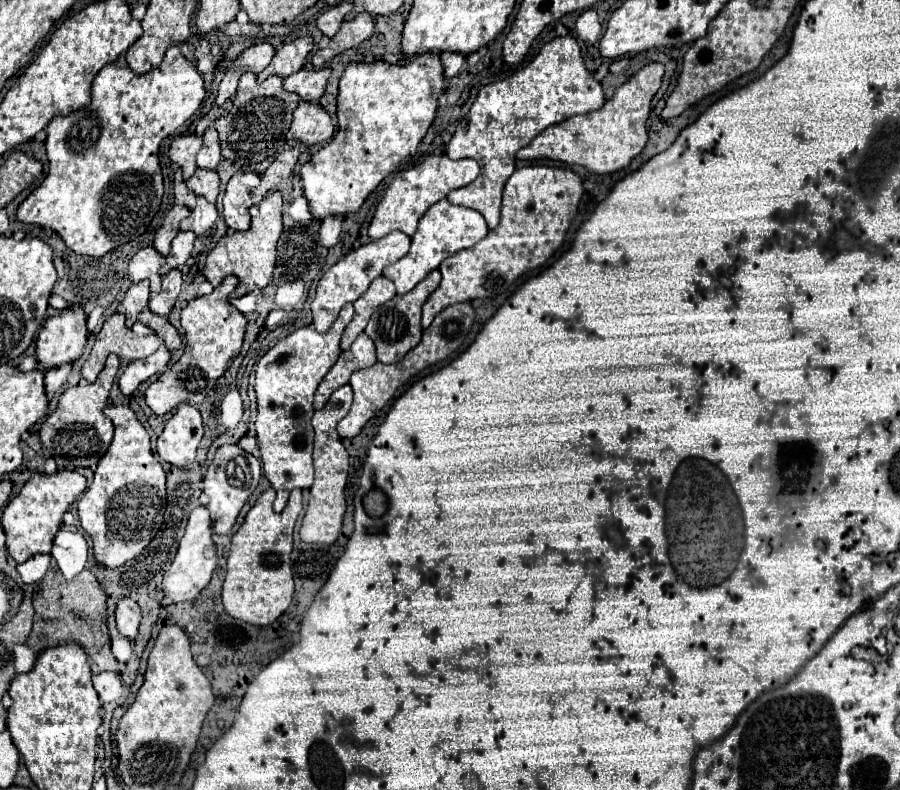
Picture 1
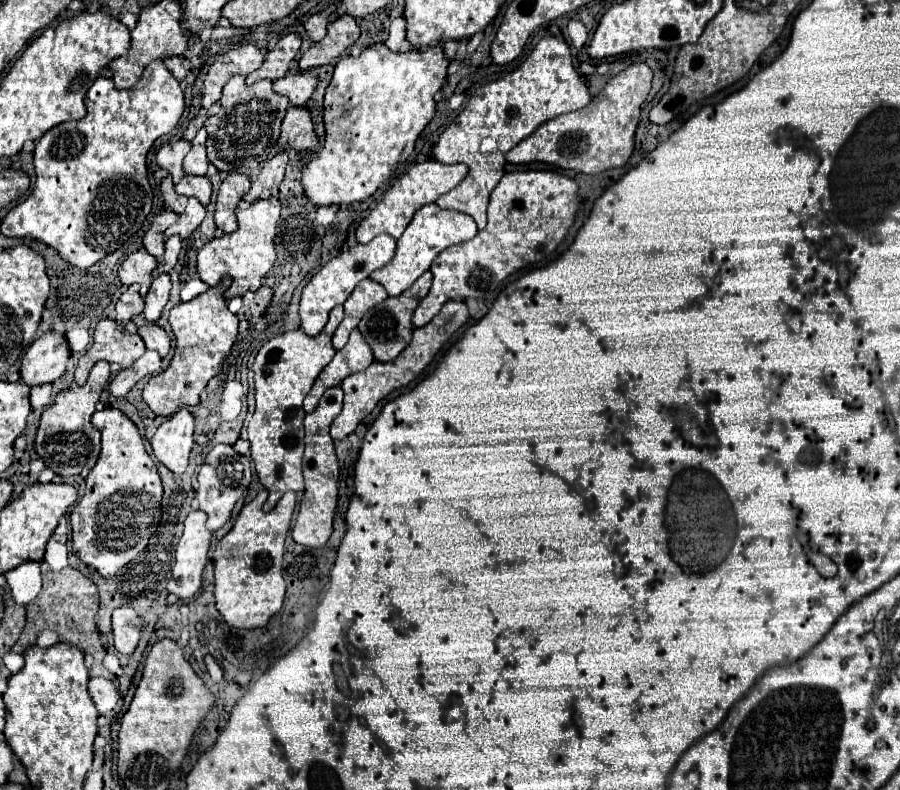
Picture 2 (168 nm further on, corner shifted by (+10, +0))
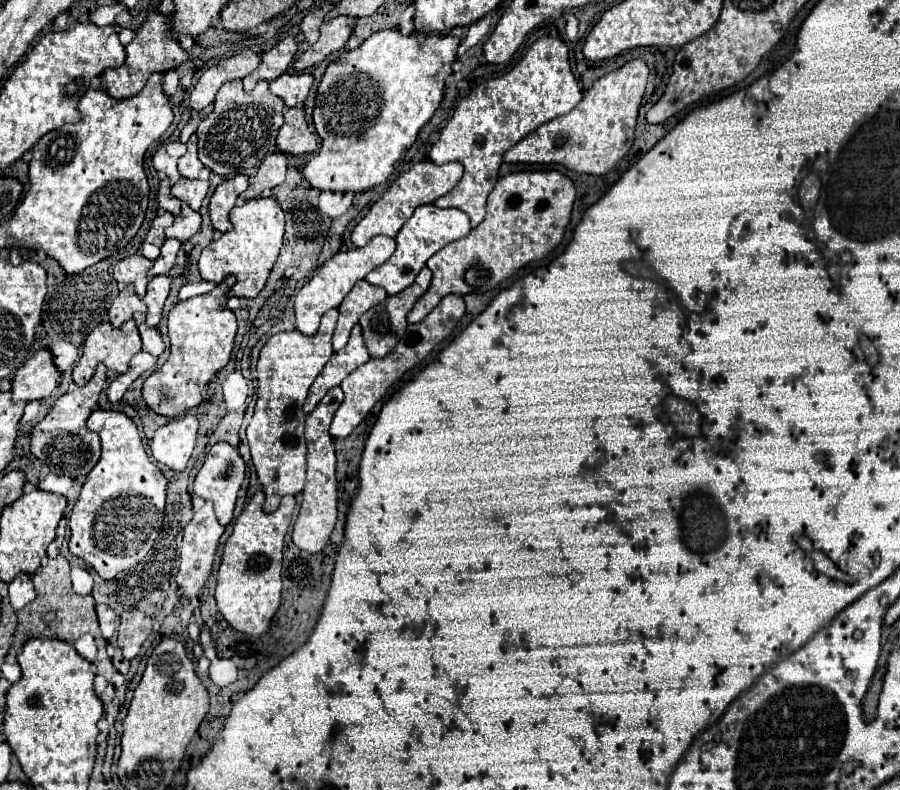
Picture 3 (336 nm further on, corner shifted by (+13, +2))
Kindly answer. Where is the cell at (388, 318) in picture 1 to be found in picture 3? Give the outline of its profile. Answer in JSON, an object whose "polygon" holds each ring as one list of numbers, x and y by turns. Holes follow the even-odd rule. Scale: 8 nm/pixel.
{"polygon":[[423,268,423,270,417,274,415,282,413,282,409,288,405,288,403,292,399,292,399,294,395,294,395,296,389,296,385,302,373,306,371,310,367,310,367,312,359,318,359,324,361,324,361,328,363,328,363,338,365,338,367,350,369,350,369,354,371,354,373,358,383,358,385,354,389,354,389,352,397,346,399,338,403,338,403,334,405,334,409,310,411,310,413,304,419,300,419,296,429,288,429,284,431,284,431,270,429,270,429,268]]}

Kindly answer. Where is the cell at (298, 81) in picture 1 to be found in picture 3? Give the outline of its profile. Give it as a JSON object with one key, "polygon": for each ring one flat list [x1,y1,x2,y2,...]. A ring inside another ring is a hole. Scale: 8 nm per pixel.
{"polygon":[[281,74,275,82,269,82,269,90,283,98,287,106,303,106,313,84,311,74]]}

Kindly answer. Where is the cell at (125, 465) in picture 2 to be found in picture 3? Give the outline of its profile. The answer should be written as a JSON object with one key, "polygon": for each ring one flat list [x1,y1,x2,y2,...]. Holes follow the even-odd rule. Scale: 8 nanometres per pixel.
{"polygon":[[93,410,87,428,101,436,101,458,87,474,81,496,73,506,69,550,85,560,101,578,113,580,119,572,137,566,153,548,165,514,167,480,149,460,137,426,123,412]]}

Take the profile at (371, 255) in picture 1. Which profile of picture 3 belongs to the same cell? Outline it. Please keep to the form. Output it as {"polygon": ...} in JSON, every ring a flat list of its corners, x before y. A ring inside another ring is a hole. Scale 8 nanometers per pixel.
{"polygon":[[375,236,363,248,353,248,353,250,347,250,347,252,337,252,333,258,329,258,321,268,317,268,313,278,299,290,299,294,295,298,297,330,307,334,307,336,315,334,317,328,319,328,321,316,327,310,331,310,331,308,339,308,343,298,349,294,351,286,357,280,363,280,371,270,375,270,377,266,387,262,393,252,395,252,395,240,393,238,389,238,389,236]]}

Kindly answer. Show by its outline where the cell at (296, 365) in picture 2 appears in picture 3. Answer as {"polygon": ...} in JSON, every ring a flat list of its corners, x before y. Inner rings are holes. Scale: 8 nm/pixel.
{"polygon":[[335,308,329,310,321,318,321,326,313,336,305,336,299,330,273,334,261,350,257,362,257,406,247,426,247,444,251,448,251,460,259,482,263,484,265,512,275,512,283,496,299,494,305,486,307,444,303,438,305,412,301,406,313,380,333,354,331,336,337,324,337,316,339,312]]}

